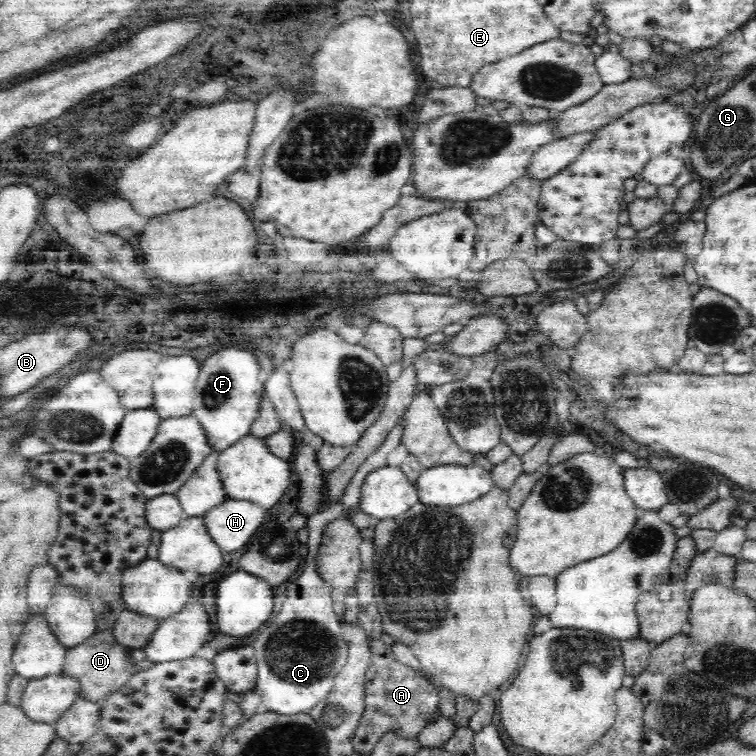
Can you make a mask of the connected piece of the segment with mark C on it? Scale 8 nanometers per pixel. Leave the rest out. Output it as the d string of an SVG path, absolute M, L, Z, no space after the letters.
M340 498L336 502L332 502L328 508L307 517L308 554L304 557L304 568L288 581L286 600L284 600L280 612L272 616L262 632L258 634L258 638L251 643L258 661L256 688L266 711L283 715L309 713L314 706L319 705L327 698L327 694L333 689L334 678L346 664L348 643L344 641L340 619L334 613L336 600L332 599L332 588L320 577L315 564L324 527L330 521L343 515L345 512Z

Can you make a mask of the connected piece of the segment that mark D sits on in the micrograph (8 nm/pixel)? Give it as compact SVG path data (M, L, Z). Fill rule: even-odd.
M110 630L98 631L79 645L67 649L62 673L80 681L80 698L100 703L110 693L120 690L135 673L136 660L130 655L131 652L132 649L115 640Z

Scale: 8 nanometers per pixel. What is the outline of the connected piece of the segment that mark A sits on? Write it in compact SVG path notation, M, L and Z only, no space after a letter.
M375 602L362 609L358 617L359 624L367 633L371 661L365 674L365 712L355 733L386 734L396 731L398 734L420 734L428 723L442 716L438 707L438 689L420 672L396 660L392 647L382 642L383 620Z

